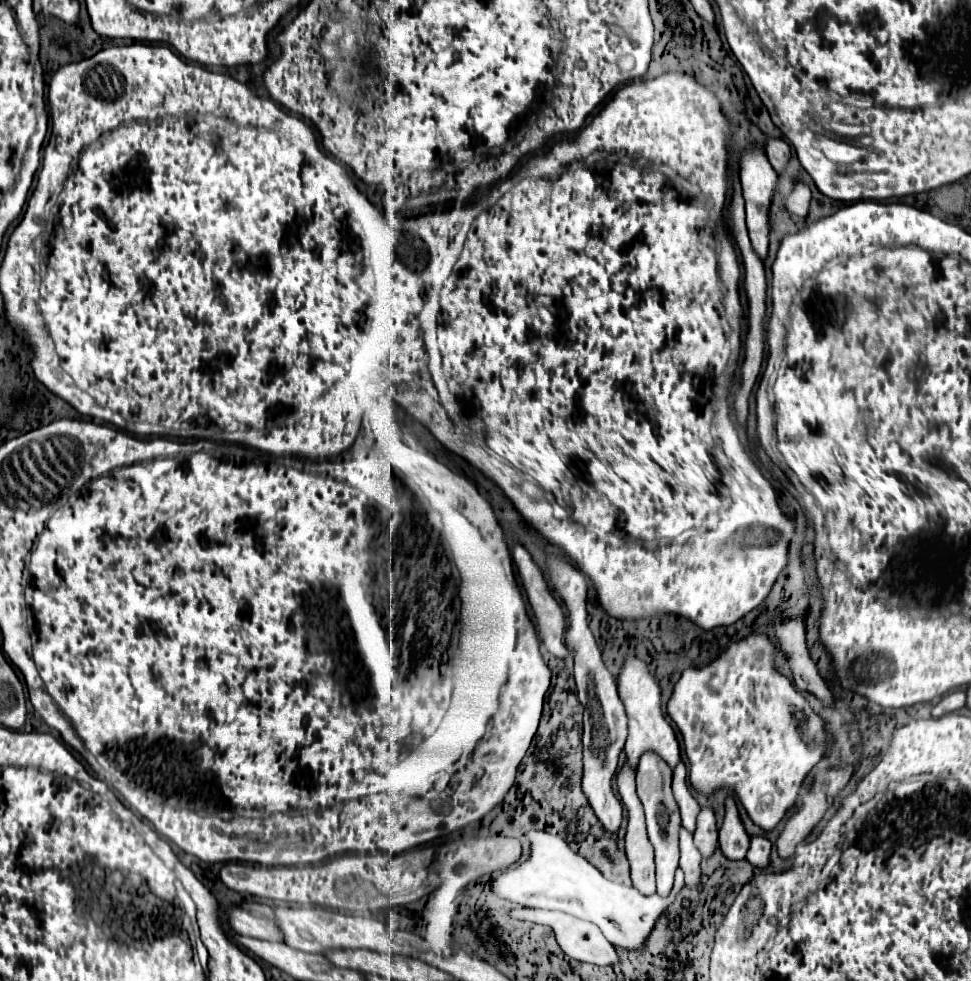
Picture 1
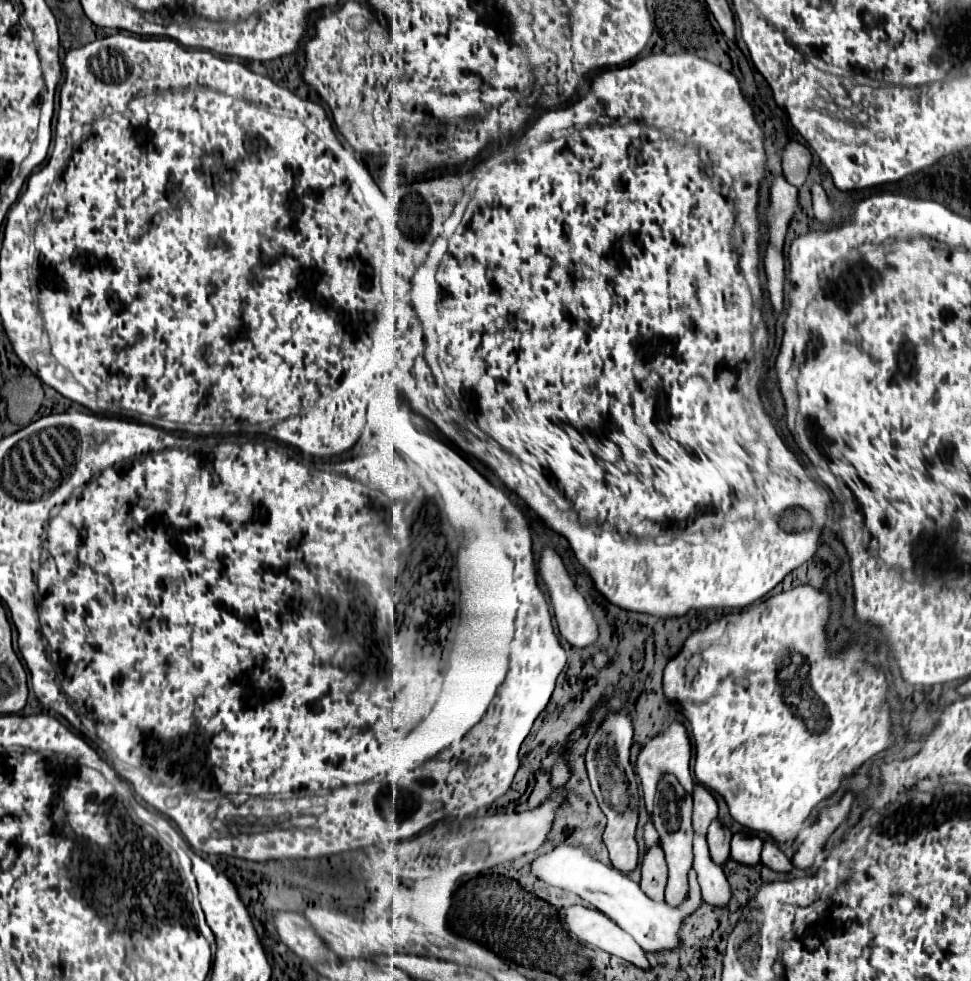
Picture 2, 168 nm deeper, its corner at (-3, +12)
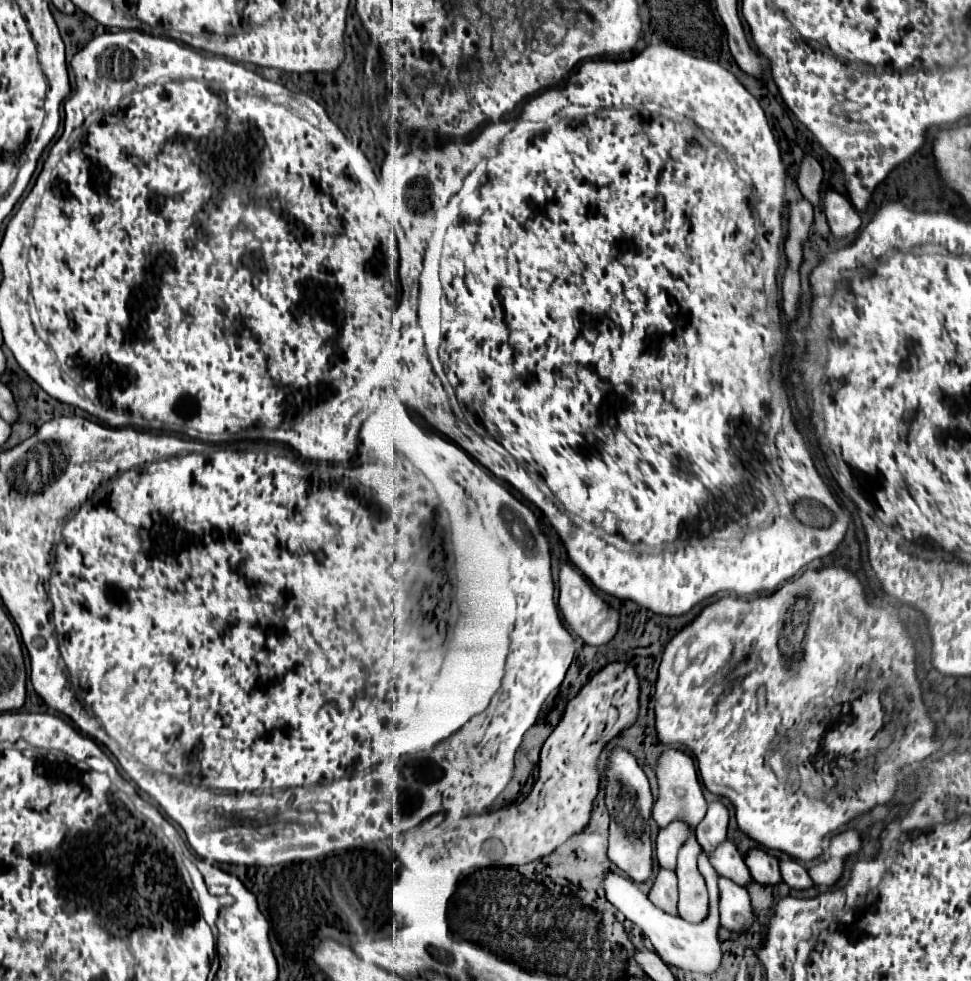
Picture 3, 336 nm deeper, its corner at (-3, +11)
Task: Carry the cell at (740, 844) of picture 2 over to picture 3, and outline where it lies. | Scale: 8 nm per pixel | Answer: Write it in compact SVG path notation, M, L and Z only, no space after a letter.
M750 849L744 855L744 863L752 873L752 879L762 883L762 885L776 885L782 881L780 869L778 869L778 859L764 849Z

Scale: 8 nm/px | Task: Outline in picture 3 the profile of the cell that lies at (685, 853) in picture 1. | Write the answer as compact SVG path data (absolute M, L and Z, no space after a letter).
M720 875L718 889L720 889L720 925L730 931L748 929L754 921L754 913L750 907L746 887Z

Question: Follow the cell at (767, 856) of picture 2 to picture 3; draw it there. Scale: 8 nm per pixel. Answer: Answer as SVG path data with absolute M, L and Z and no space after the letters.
M780 859L780 873L784 883L788 883L794 889L808 889L812 887L812 879L808 877L806 869L796 863L794 859Z

